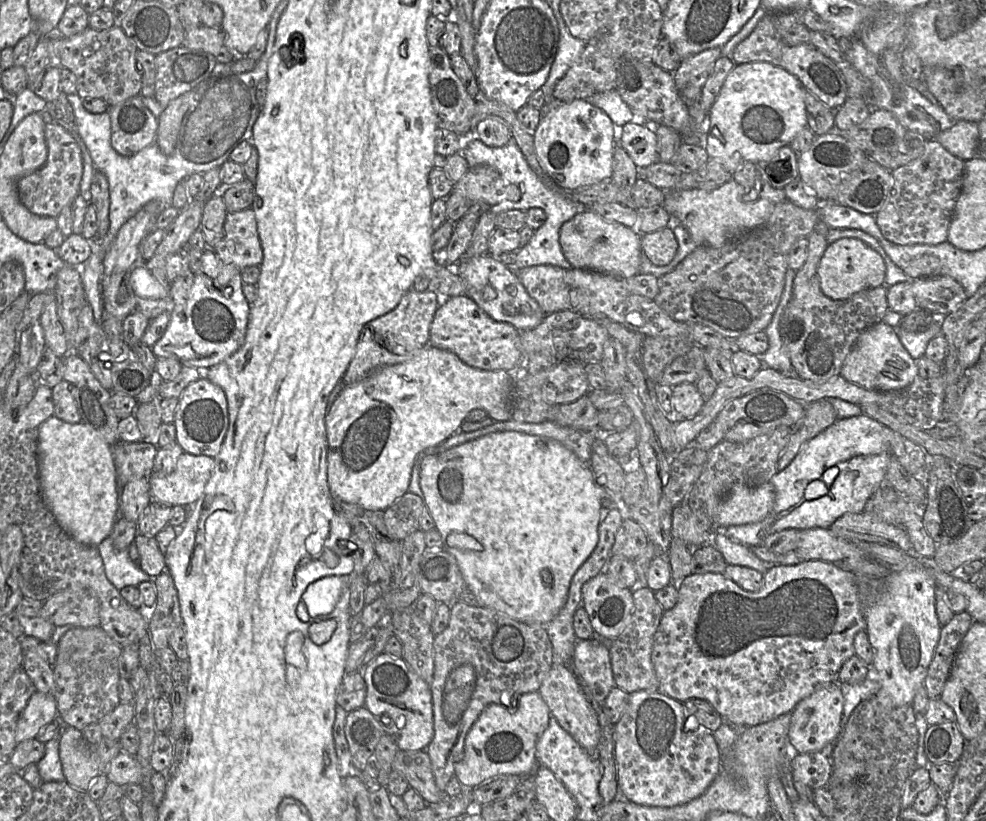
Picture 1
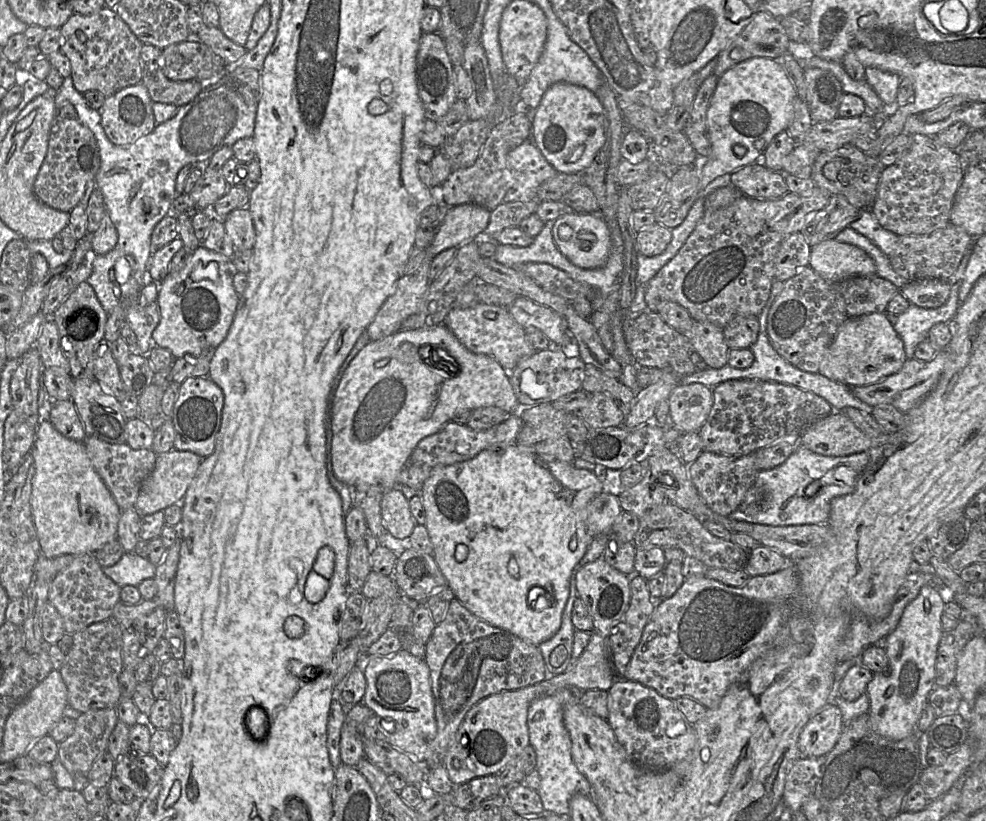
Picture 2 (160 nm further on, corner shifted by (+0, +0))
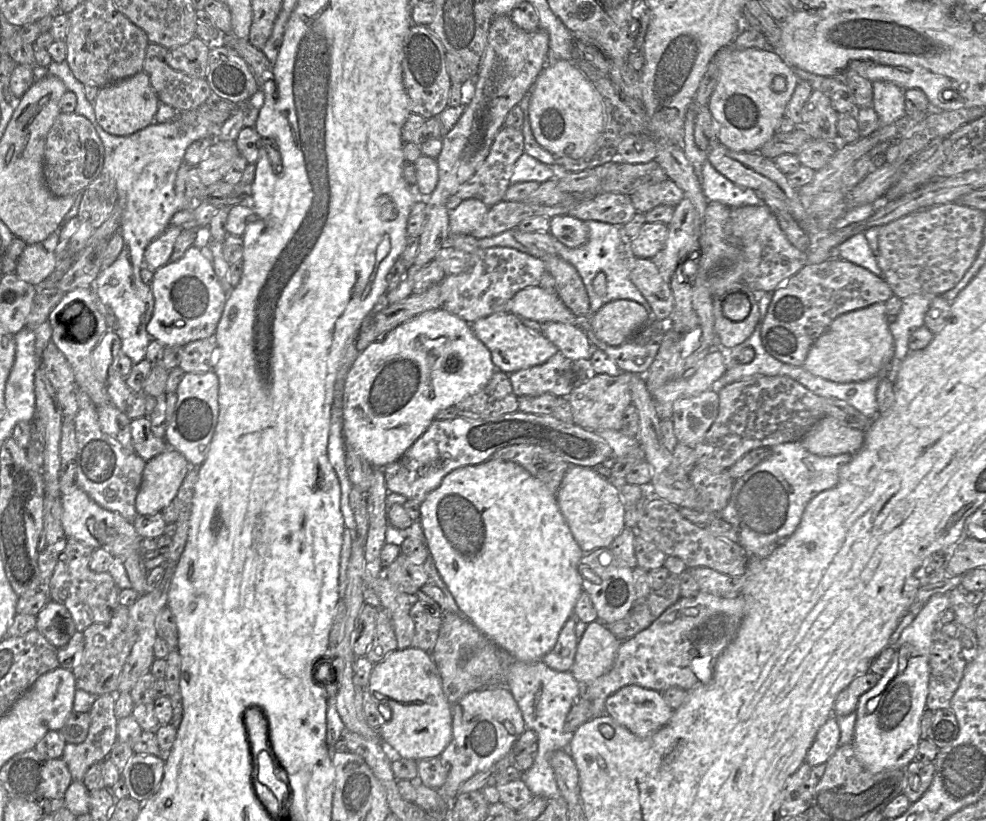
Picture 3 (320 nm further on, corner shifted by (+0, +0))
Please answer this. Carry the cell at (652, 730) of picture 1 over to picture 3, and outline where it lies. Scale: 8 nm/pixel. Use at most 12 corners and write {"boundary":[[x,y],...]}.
{"boundary":[[629,684],[604,713],[647,737],[673,710],[661,692]]}

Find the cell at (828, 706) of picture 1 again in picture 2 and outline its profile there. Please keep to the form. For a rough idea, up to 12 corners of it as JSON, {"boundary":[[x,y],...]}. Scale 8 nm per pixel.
{"boundary":[[829,702],[812,715],[798,739],[801,756],[826,756],[844,722]]}

